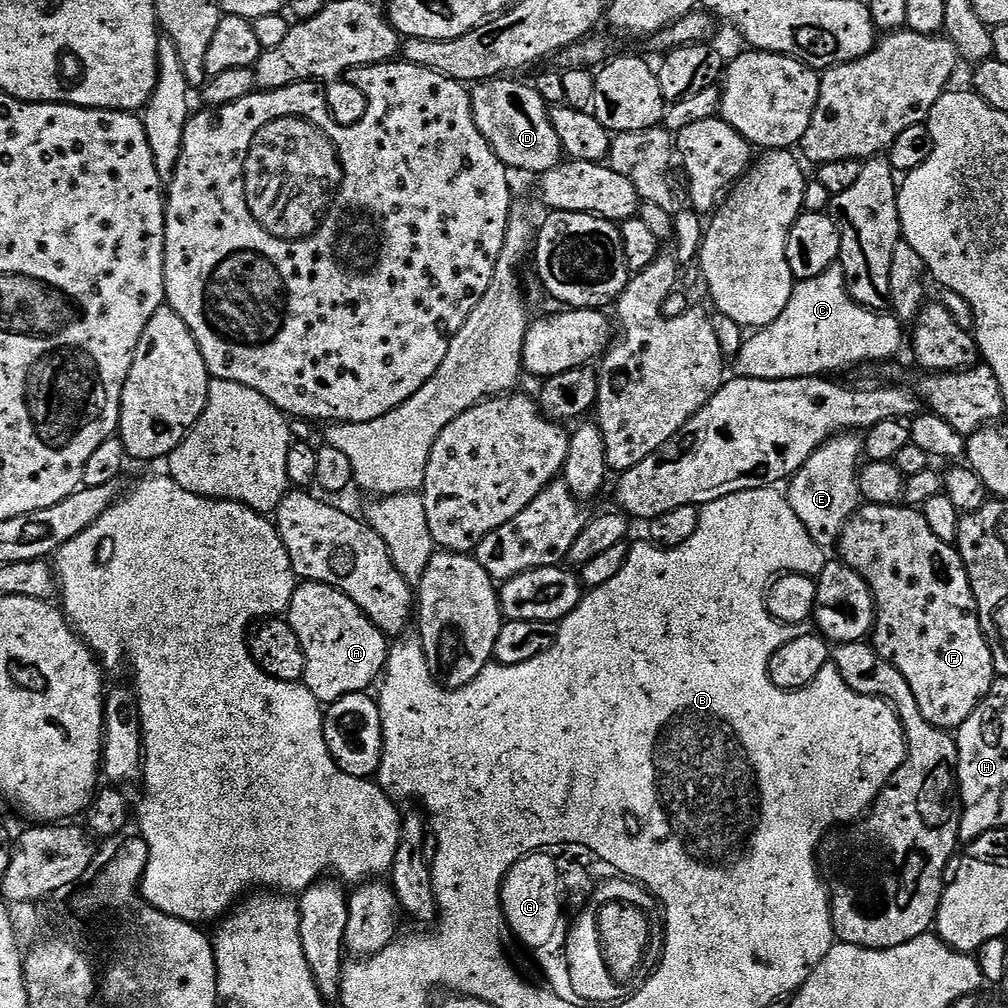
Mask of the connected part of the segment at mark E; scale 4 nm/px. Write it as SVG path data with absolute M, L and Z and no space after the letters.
M837 434L825 440L819 450L791 476L789 488L786 488L788 501L794 514L798 514L798 522L806 526L806 534L814 538L819 548L831 549L831 544L833 547L839 541L845 525L861 507L858 477L865 456L864 442L859 435Z

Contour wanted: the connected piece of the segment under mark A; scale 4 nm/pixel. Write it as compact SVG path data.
M311 582L297 583L294 594L292 595L292 601L290 602L290 606L286 613L286 619L288 625L294 630L294 634L302 646L304 657L306 658L306 666L304 667L304 678L302 683L304 687L310 690L310 694L314 694L314 698L318 698L320 700L321 705L327 706L336 700L341 700L343 696L349 696L355 692L368 692L369 689L371 689L371 684L373 683L373 687L373 685L381 679L384 671L384 663L388 660L388 649L390 647L389 637L385 636L378 626L374 626L372 619L368 617L368 615L365 614L363 610L361 610L359 606L349 598L349 596L342 594L339 588L332 588L329 584L313 584Z

